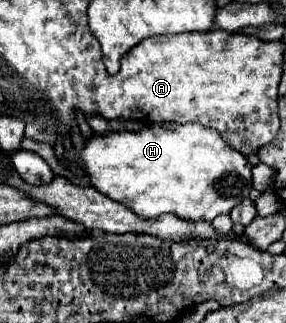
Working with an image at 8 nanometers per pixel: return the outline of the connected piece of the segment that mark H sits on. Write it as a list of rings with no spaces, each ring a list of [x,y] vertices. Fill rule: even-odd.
[[[157,123],[147,125],[139,133],[121,131],[119,135],[95,135],[85,143],[81,153],[65,153],[67,161],[79,163],[91,177],[95,189],[99,189],[109,199],[123,203],[143,219],[151,219],[163,213],[173,213],[187,221],[213,221],[217,215],[229,215],[235,205],[239,205],[251,191],[251,169],[243,153],[229,147],[215,129],[205,129],[199,123]]]

